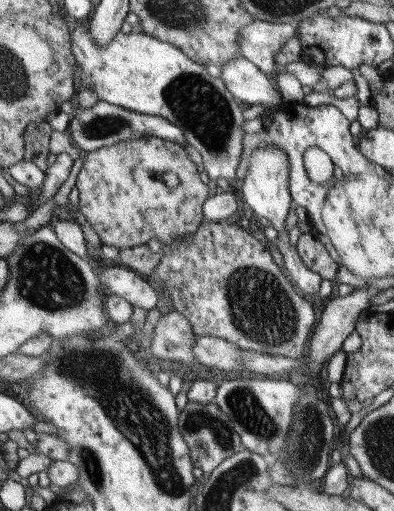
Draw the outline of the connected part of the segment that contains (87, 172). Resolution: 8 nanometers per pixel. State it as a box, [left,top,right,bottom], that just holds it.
[74,138,208,250]

